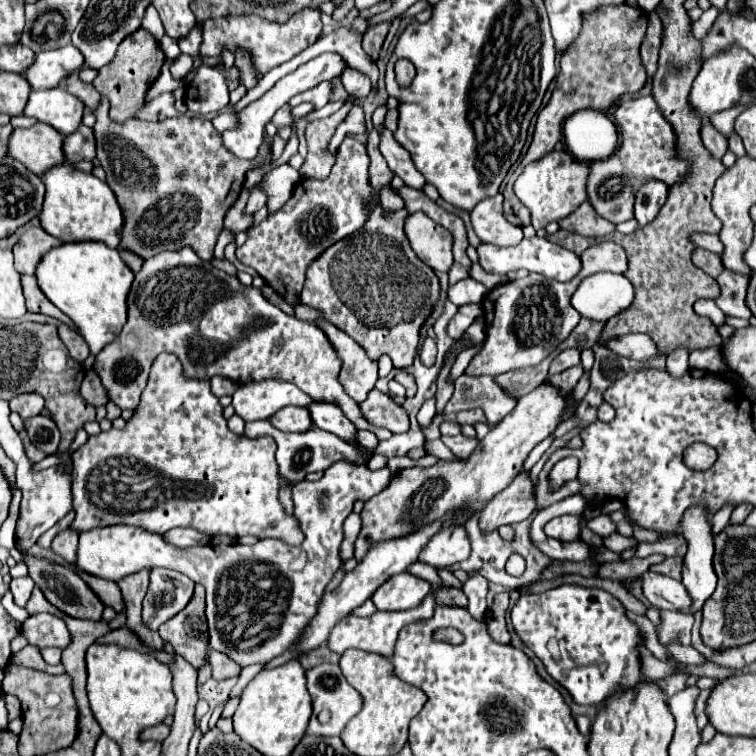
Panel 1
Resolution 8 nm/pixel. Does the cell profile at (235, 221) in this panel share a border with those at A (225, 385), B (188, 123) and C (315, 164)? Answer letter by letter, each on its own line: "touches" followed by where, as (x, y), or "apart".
A: apart
B: touches (230, 207)
C: apart

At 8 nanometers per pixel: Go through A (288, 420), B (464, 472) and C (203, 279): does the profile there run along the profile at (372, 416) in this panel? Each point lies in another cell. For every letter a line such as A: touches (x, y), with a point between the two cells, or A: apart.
A: apart
B: apart
C: touches (371, 423)

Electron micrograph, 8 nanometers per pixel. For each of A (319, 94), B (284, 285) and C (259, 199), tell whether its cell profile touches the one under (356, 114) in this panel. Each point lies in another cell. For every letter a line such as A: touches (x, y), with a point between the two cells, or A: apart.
A: apart
B: touches (341, 141)
C: apart

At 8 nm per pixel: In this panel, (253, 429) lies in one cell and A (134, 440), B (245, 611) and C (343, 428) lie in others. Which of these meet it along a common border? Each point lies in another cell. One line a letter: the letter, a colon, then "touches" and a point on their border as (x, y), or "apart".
A: touches (275, 452)
B: touches (346, 462)
C: touches (333, 433)

